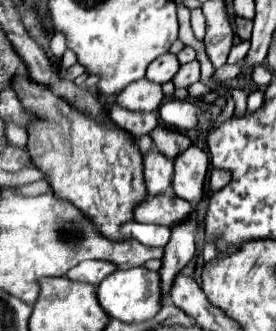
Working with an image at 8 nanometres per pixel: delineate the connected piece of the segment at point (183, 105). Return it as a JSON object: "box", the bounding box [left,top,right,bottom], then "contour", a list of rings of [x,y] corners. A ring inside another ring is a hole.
{"box":[159,100,197,128],"contour":[[[169,100],[159,108],[159,116],[165,124],[177,126],[177,128],[195,128],[197,116],[195,106],[189,100]]]}

